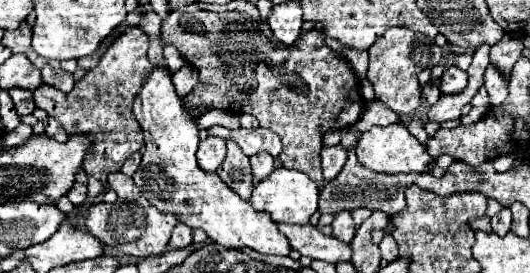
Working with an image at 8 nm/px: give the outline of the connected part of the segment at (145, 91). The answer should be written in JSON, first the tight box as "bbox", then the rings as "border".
{"bbox":[132,66,290,256],"border":[[[154,66],[150,70],[134,98],[134,116],[144,130],[146,152],[142,154],[142,162],[132,178],[140,188],[140,194],[152,206],[160,212],[176,214],[178,220],[190,228],[202,228],[224,248],[250,246],[260,254],[288,256],[290,246],[286,236],[266,212],[256,212],[250,202],[244,202],[236,192],[232,192],[218,174],[200,170],[196,162],[196,148],[200,142],[198,128],[194,120],[186,116],[184,104],[174,92],[172,72],[168,68]]]}

